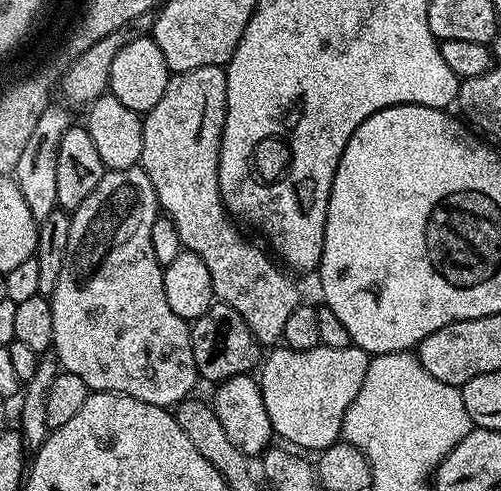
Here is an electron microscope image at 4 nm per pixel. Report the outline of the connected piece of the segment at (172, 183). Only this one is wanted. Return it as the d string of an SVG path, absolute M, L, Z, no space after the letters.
M205 67L171 74L168 89L164 89L164 97L160 97L160 101L156 101L156 105L152 105L152 109L145 112L142 121L144 149L140 165L148 173L148 181L152 181L152 189L156 191L159 208L169 217L172 225L176 225L176 233L180 235L183 248L196 253L196 257L200 257L200 261L208 265L215 300L227 303L229 307L236 309L236 313L244 317L248 329L252 329L256 341L263 348L270 349L281 340L284 325L292 309L300 306L298 287L294 284L293 274L283 270L265 250L262 252L252 240L242 239L241 233L238 232L239 224L235 222L222 203L222 194L218 184L218 162L220 161L222 130L225 124L226 73L222 67Z

